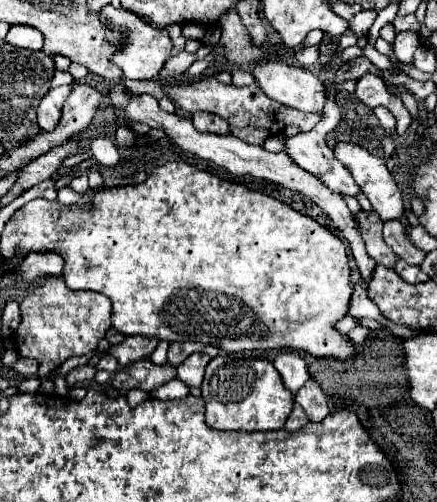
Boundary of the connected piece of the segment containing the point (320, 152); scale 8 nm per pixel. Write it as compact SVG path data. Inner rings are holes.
M328 84L330 100L328 100L328 104L326 104L326 108L324 108L322 120L314 126L314 130L310 130L310 132L306 132L306 134L302 134L302 132L300 132L300 134L296 134L296 136L286 138L286 154L288 154L288 156L290 156L290 158L300 166L300 168L304 168L306 172L314 174L322 184L326 184L330 190L338 192L340 196L358 196L358 194L360 194L360 190L358 190L358 184L354 182L354 178L352 178L350 170L346 170L346 166L342 166L342 164L334 158L332 150L328 148L328 144L326 140L324 140L324 134L327 134L336 128L336 126L338 126L338 122L342 120L340 108L338 108L338 106L336 106L336 102L334 102L336 92L338 92L338 86Z

